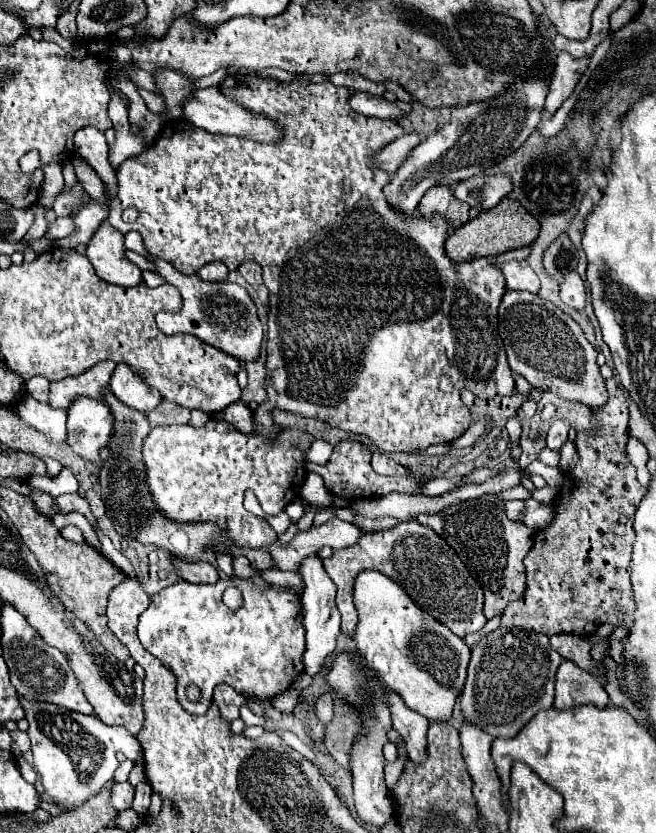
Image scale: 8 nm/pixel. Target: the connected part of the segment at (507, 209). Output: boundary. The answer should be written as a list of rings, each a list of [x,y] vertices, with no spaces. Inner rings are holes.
[[[503,199],[491,211],[483,211],[479,217],[467,221],[459,229],[451,231],[445,241],[445,253],[453,263],[461,263],[465,259],[479,259],[479,257],[497,257],[501,253],[527,247],[539,235],[539,223],[531,217],[517,201]]]

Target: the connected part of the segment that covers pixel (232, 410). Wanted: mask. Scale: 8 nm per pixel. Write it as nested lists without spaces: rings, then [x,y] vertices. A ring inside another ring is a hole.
[[[237,401],[233,405],[229,405],[225,411],[225,421],[231,423],[237,431],[241,431],[243,435],[253,435],[255,431],[255,423],[253,423],[253,413],[249,411],[249,407],[243,401]]]

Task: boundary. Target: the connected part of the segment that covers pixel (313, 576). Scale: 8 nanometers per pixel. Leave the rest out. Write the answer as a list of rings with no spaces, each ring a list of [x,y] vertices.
[[[307,557],[303,563],[301,563],[301,571],[303,575],[303,581],[305,581],[305,589],[303,589],[303,595],[301,595],[301,605],[303,605],[303,625],[305,625],[305,639],[307,639],[307,645],[305,645],[305,655],[303,655],[303,665],[305,665],[305,673],[315,677],[323,671],[323,663],[325,659],[335,651],[335,641],[337,641],[337,635],[341,633],[339,631],[339,625],[341,625],[341,615],[335,607],[335,585],[331,581],[331,577],[325,573],[323,569],[323,563],[319,557]]]

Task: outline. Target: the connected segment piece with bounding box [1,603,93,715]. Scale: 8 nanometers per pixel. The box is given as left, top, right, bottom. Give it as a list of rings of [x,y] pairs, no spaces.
[[[3,603],[1,625],[3,625],[3,637],[1,637],[3,657],[9,667],[11,683],[23,699],[55,703],[69,711],[93,715],[93,707],[87,703],[87,697],[83,695],[83,689],[79,687],[79,681],[75,679],[75,673],[71,671],[71,665],[67,663],[63,653],[59,649],[43,643],[41,635],[27,623],[27,617],[23,613],[19,613],[15,607]]]

